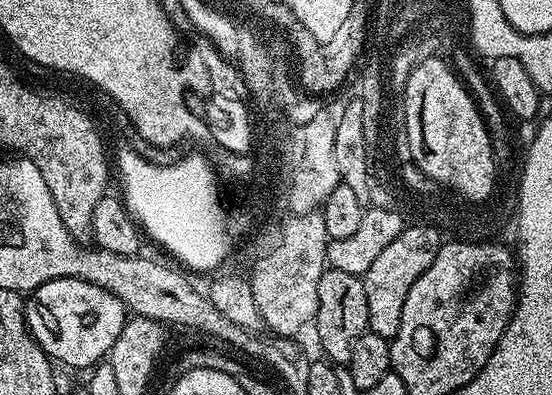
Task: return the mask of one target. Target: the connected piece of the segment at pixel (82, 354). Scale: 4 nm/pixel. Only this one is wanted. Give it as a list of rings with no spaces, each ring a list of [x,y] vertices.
[[[62,277],[46,281],[31,291],[24,305],[24,320],[28,322],[28,332],[49,359],[68,367],[91,369],[111,352],[118,333],[122,333],[126,308],[105,287]]]

